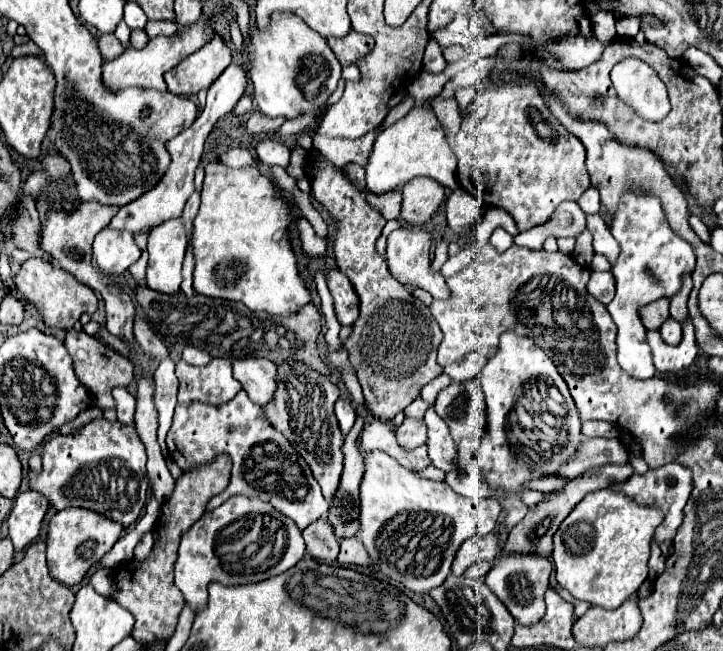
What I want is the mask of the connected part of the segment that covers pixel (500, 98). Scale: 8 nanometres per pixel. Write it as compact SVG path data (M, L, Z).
M494 84L488 86L482 94L476 96L474 104L462 112L462 128L454 138L454 154L458 158L458 174L468 164L468 174L472 180L480 180L482 190L478 194L484 206L506 210L518 224L518 230L530 230L534 226L546 224L554 210L564 202L576 202L582 192L590 186L590 178L586 172L586 150L574 134L570 134L556 116L544 104L544 98L536 84Z

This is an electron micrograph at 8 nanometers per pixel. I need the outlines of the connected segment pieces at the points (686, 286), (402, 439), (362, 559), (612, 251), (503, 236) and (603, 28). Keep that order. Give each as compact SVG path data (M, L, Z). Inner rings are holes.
M684 274L684 282L682 282L678 294L670 298L670 318L678 320L678 322L686 320L686 316L688 316L686 300L688 300L690 290L692 290L692 276L690 274Z
M406 418L402 422L402 426L396 428L396 438L400 442L400 446L404 450L412 450L416 446L426 444L426 426L424 420L416 420L416 418Z
M356 536L342 540L338 562L340 564L358 564L358 566L370 566L372 564L368 552L364 550L362 542Z
M600 214L588 216L588 230L594 236L594 250L596 250L596 254L606 256L610 260L610 266L614 266L614 262L616 262L616 258L620 254L620 244L610 234L604 218Z
M496 228L494 234L490 236L490 244L492 244L496 250L504 252L504 250L508 250L508 248L514 244L514 238L512 238L508 232L504 232L502 228Z
M598 12L590 18L592 22L592 30L594 34L600 38L600 42L604 40L606 44L612 44L618 36L616 36L616 30L614 30L614 16L610 12Z

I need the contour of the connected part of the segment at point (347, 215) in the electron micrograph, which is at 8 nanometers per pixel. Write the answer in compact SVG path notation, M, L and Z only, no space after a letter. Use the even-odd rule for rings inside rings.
M318 156L316 160L308 158L306 164L306 176L310 178L314 198L336 220L336 264L348 276L360 298L360 316L344 342L348 360L352 360L366 404L374 416L392 420L418 398L420 388L442 374L442 368L436 362L442 332L430 308L414 298L412 292L390 274L386 258L376 252L376 240L382 234L386 220L380 210L366 200L366 192L358 190L340 170L342 168L336 168L324 156Z

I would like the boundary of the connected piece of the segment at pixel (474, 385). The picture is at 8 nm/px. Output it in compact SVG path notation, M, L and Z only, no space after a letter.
M468 380L468 382L452 382L448 388L444 388L434 404L436 414L448 424L456 444L462 438L484 438L486 434L486 402L480 382Z

